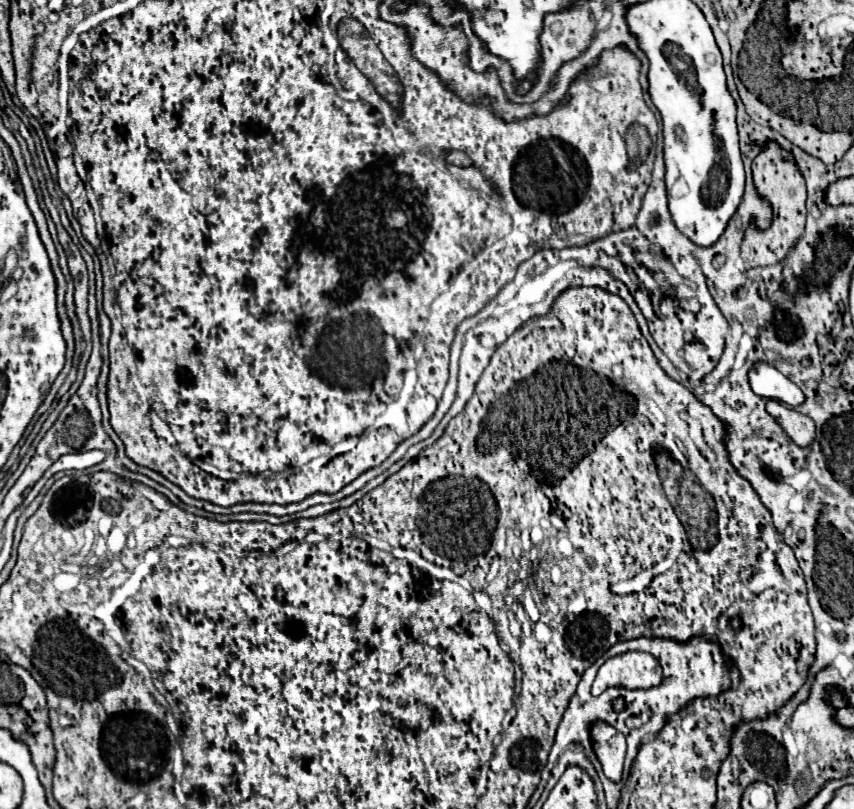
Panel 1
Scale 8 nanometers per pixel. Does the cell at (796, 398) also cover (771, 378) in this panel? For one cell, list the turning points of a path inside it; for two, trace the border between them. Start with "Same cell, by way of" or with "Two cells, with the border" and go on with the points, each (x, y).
Same cell, by way of (786, 390)

